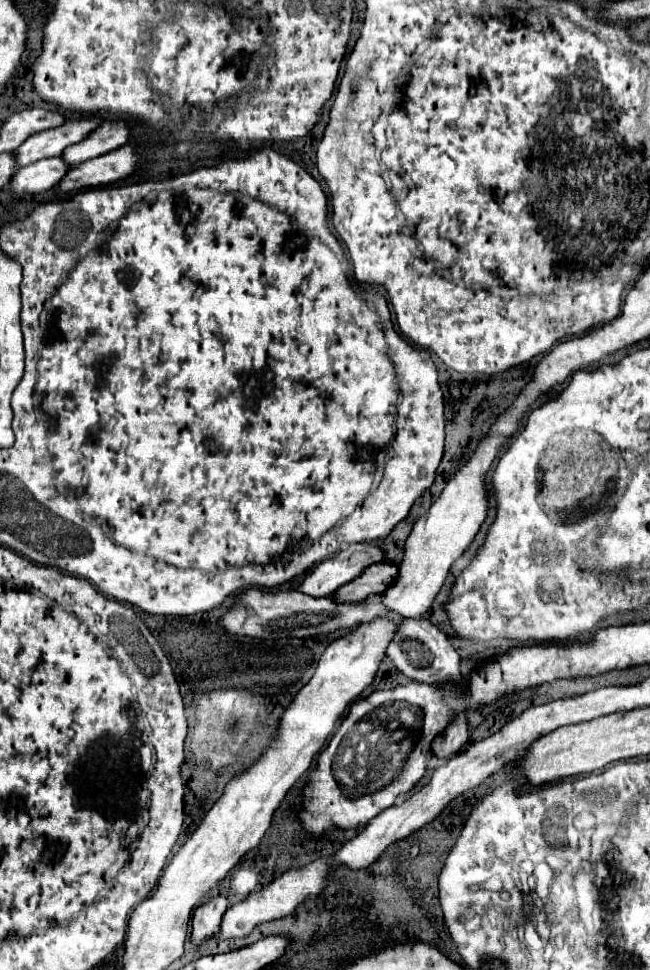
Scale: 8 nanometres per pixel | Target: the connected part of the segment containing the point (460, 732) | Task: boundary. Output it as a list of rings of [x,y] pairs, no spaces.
[[[459,712],[459,714],[453,718],[453,722],[449,724],[449,728],[445,728],[445,732],[433,742],[433,750],[435,750],[435,754],[439,754],[439,758],[449,760],[449,758],[451,758],[453,754],[457,754],[467,742],[469,742],[467,716]]]

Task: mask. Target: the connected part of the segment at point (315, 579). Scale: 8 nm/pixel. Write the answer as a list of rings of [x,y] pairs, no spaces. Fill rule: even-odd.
[[[351,544],[347,550],[341,550],[339,554],[335,554],[335,558],[327,558],[323,560],[307,578],[303,584],[299,584],[299,592],[309,594],[313,598],[327,598],[331,596],[337,588],[341,588],[343,584],[355,580],[355,576],[359,576],[367,566],[377,564],[379,560],[383,560],[383,552],[375,546],[375,544]]]

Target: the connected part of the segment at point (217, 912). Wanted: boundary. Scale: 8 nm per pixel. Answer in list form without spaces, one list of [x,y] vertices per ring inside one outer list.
[[[217,896],[195,910],[195,916],[191,920],[191,926],[193,926],[191,944],[193,946],[201,946],[203,942],[215,938],[221,926],[221,918],[227,908],[229,908],[229,902],[223,896]]]

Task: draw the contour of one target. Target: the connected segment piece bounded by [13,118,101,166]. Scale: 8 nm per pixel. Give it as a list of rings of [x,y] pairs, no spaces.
[[[81,118],[81,120],[69,120],[53,130],[37,132],[13,152],[13,158],[17,160],[17,166],[29,166],[43,158],[61,156],[63,150],[71,144],[77,144],[83,140],[101,120],[99,118]]]

